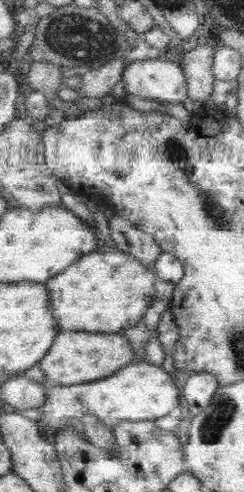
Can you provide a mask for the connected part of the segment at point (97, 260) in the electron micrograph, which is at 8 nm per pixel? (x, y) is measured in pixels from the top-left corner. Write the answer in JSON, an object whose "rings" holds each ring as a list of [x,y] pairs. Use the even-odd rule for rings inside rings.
{"rings":[[[103,245],[99,250],[73,262],[73,265],[69,266],[65,273],[59,273],[45,283],[49,288],[49,300],[53,304],[52,313],[56,314],[58,326],[62,331],[119,333],[135,326],[140,320],[144,320],[148,309],[155,304],[157,300],[157,287],[155,287],[157,275],[154,266],[141,263],[141,260],[118,250],[117,247],[107,248]]]}

